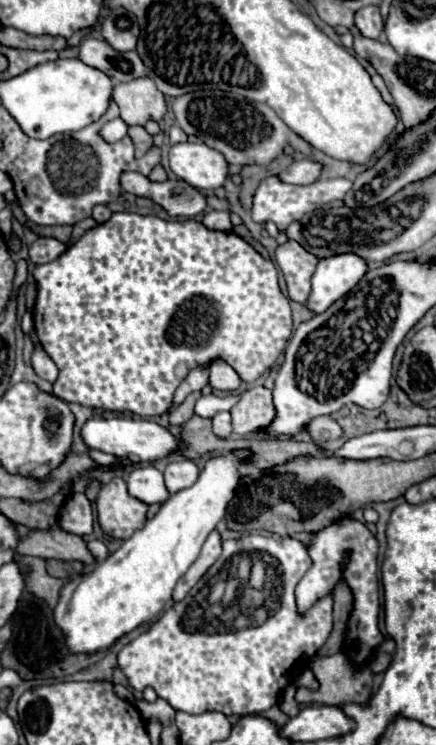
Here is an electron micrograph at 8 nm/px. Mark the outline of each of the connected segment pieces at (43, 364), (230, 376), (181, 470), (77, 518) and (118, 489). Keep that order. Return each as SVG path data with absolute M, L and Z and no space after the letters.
M40 344L34 346L34 352L32 352L32 368L34 368L34 372L36 372L40 378L44 378L44 380L48 380L48 382L54 382L56 376L58 376L56 364L52 362L52 358L44 352L44 348L42 348Z
M216 360L210 364L210 378L208 378L208 384L214 388L214 390L230 390L230 392L236 392L238 386L240 386L240 376L228 366L224 364L224 360Z
M192 460L172 462L164 470L164 482L166 482L166 488L170 490L170 494L174 494L174 492L178 492L182 488L192 486L196 482L198 474L200 474L200 470Z
M82 492L72 494L66 500L66 504L60 508L58 524L62 530L70 534L76 534L76 536L92 534L92 522L94 522L94 516L92 516L90 500Z
M120 476L102 486L96 498L96 508L100 528L118 540L130 538L146 524L148 506L128 494L126 482Z

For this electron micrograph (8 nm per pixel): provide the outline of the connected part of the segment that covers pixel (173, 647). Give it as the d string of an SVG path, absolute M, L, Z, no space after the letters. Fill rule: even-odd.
M248 534L238 540L226 540L222 548L216 564L192 588L188 598L176 602L148 630L118 652L118 666L134 690L142 692L146 686L154 688L176 712L194 715L222 712L226 716L262 714L280 700L280 694L288 686L288 670L292 684L302 670L302 662L308 666L326 642L332 630L332 598L326 596L318 600L304 616L296 612L294 588L312 566L308 550L300 540L274 540L272 536ZM254 560L262 560L264 564L262 590L266 600L236 614L228 612L232 604L212 606L208 602L210 588L230 576L242 578L246 572L240 570L246 568L250 578Z

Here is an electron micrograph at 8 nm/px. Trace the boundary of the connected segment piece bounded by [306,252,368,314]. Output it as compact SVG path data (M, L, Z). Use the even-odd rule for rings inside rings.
M354 252L322 258L312 276L312 296L306 306L316 314L328 310L338 298L348 294L368 272L368 262Z

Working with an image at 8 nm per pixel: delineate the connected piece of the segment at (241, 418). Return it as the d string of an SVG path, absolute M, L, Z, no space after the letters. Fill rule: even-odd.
M256 386L244 392L236 406L230 410L232 414L232 428L236 434L246 436L252 434L272 422L274 408L272 408L272 392L264 386Z

